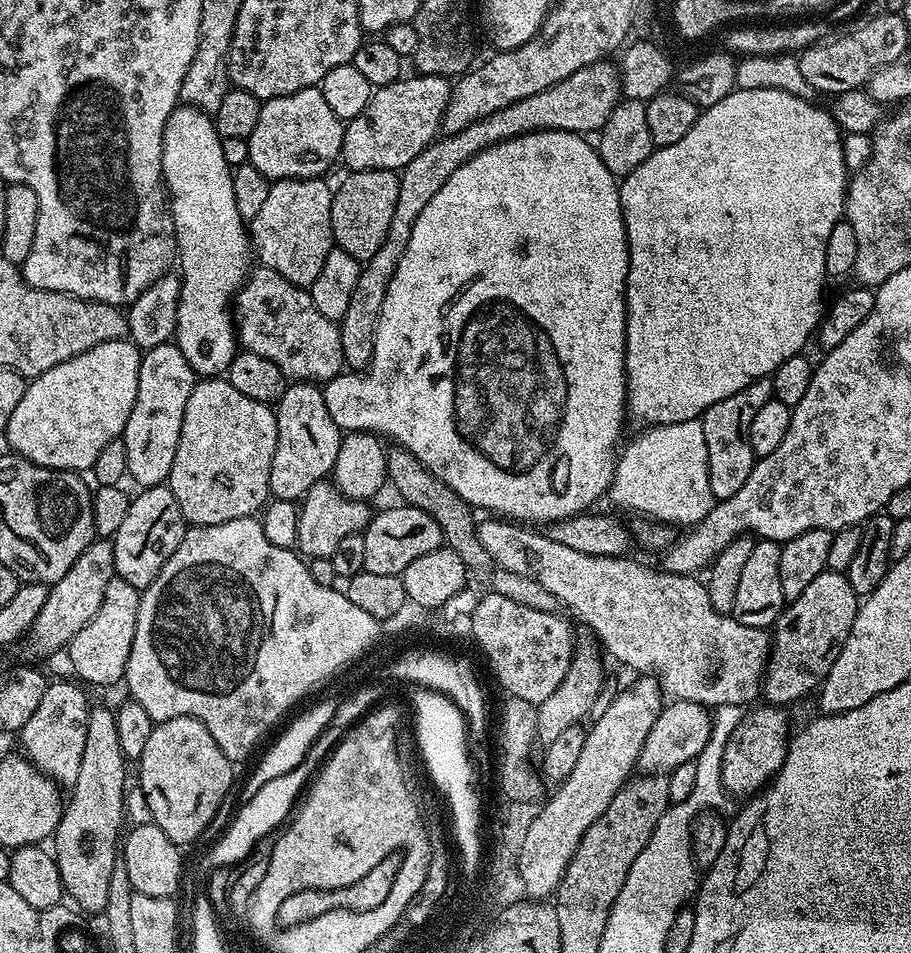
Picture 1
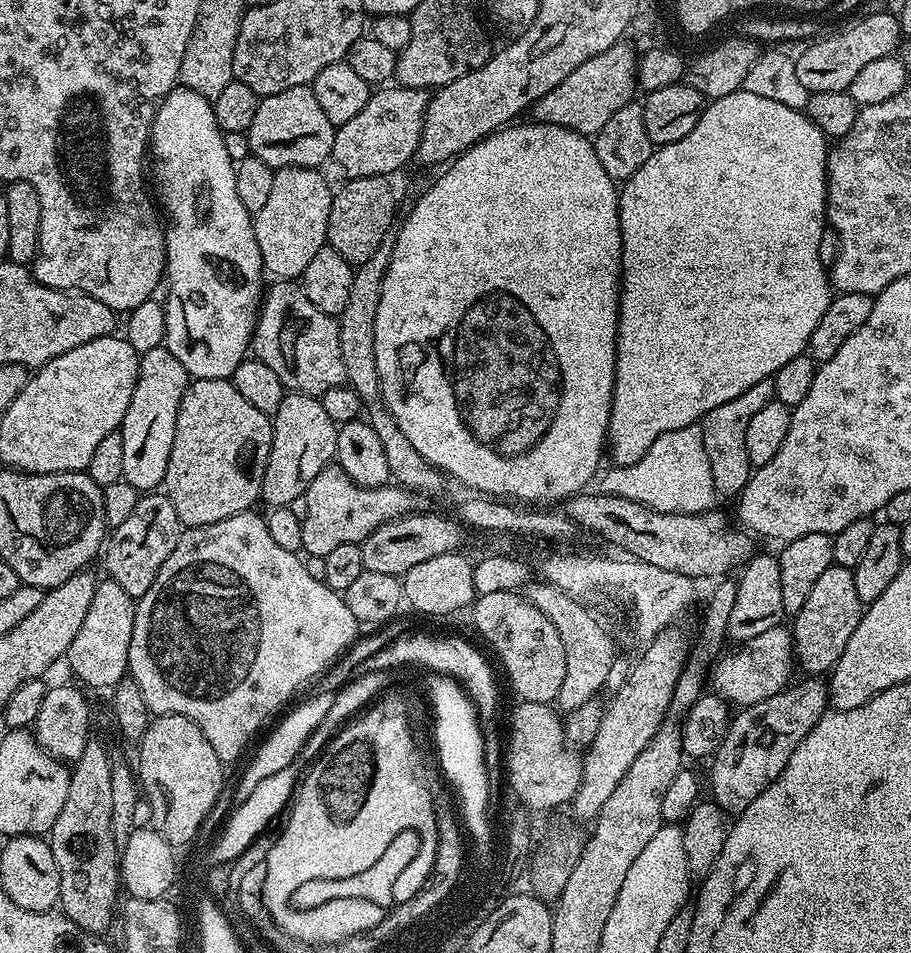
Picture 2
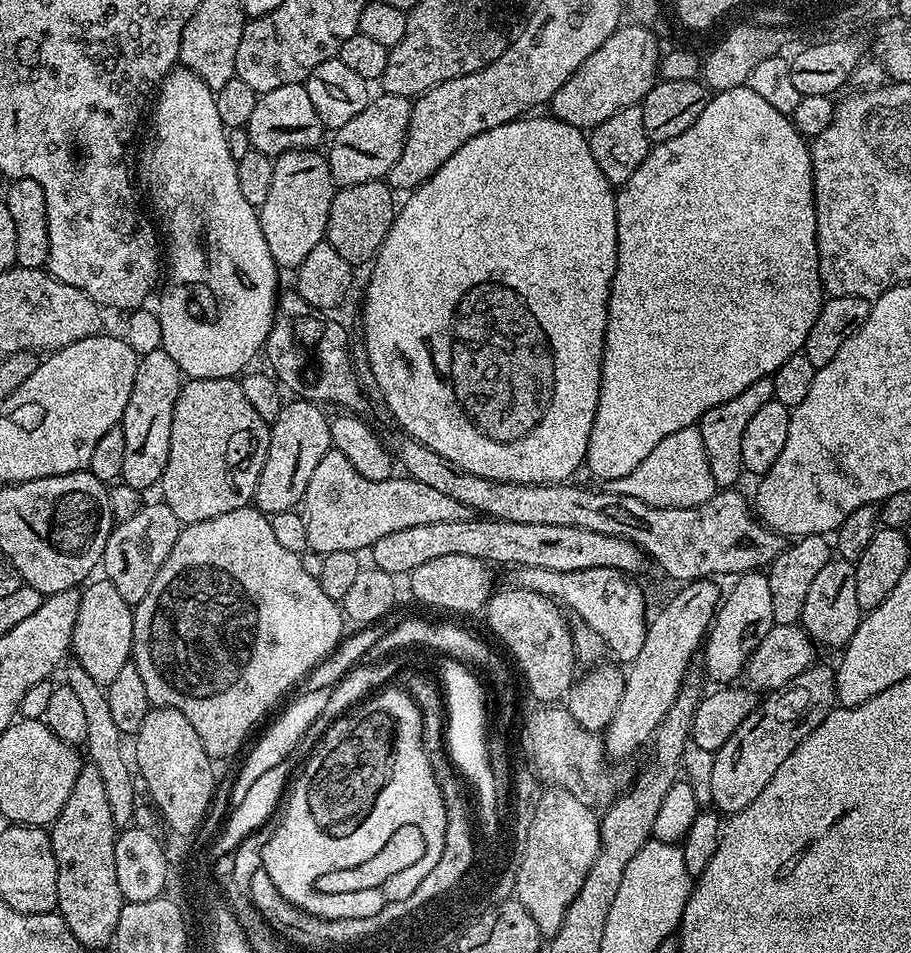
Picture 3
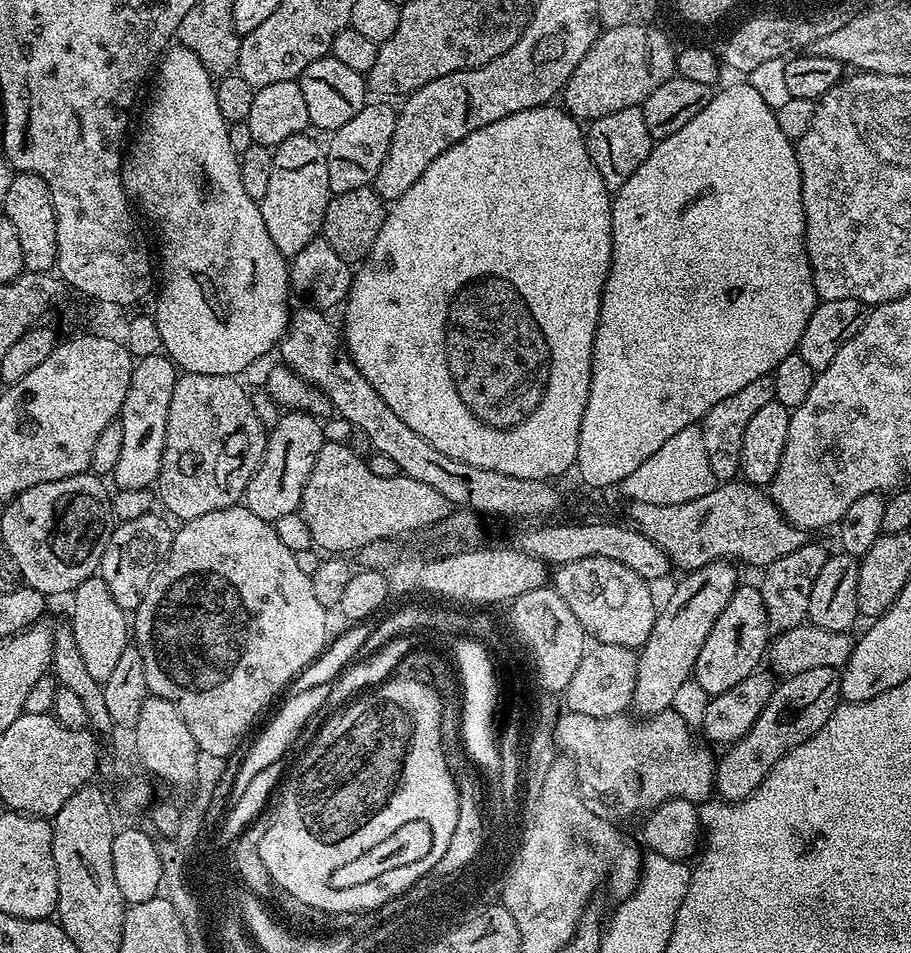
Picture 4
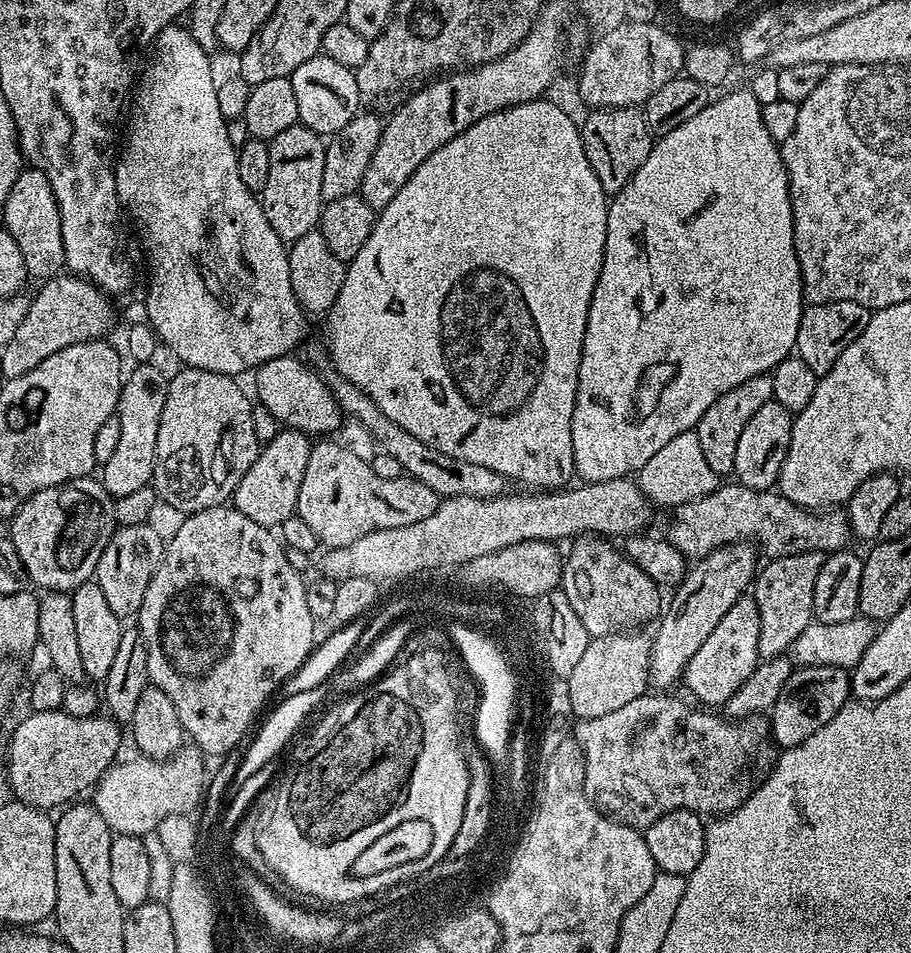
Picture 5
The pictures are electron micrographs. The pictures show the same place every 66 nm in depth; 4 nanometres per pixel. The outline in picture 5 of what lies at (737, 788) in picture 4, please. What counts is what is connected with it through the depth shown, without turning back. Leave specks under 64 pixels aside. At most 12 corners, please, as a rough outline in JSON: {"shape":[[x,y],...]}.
{"shape":[[832,666],[797,667],[770,709],[773,741],[800,745],[849,701]]}

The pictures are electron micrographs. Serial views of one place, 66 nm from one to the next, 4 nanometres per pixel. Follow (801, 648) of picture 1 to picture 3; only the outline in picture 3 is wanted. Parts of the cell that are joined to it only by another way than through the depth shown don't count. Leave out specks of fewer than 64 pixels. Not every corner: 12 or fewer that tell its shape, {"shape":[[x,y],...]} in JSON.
{"shape":[[833,558],[810,582],[799,623],[843,649],[862,619],[853,561]]}

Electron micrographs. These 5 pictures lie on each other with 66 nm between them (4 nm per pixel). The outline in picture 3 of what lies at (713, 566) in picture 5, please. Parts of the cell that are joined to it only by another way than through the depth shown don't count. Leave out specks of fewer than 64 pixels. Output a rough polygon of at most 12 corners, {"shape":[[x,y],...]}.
{"shape":[[687,581],[651,617],[602,736],[613,761],[655,737],[722,599]]}

